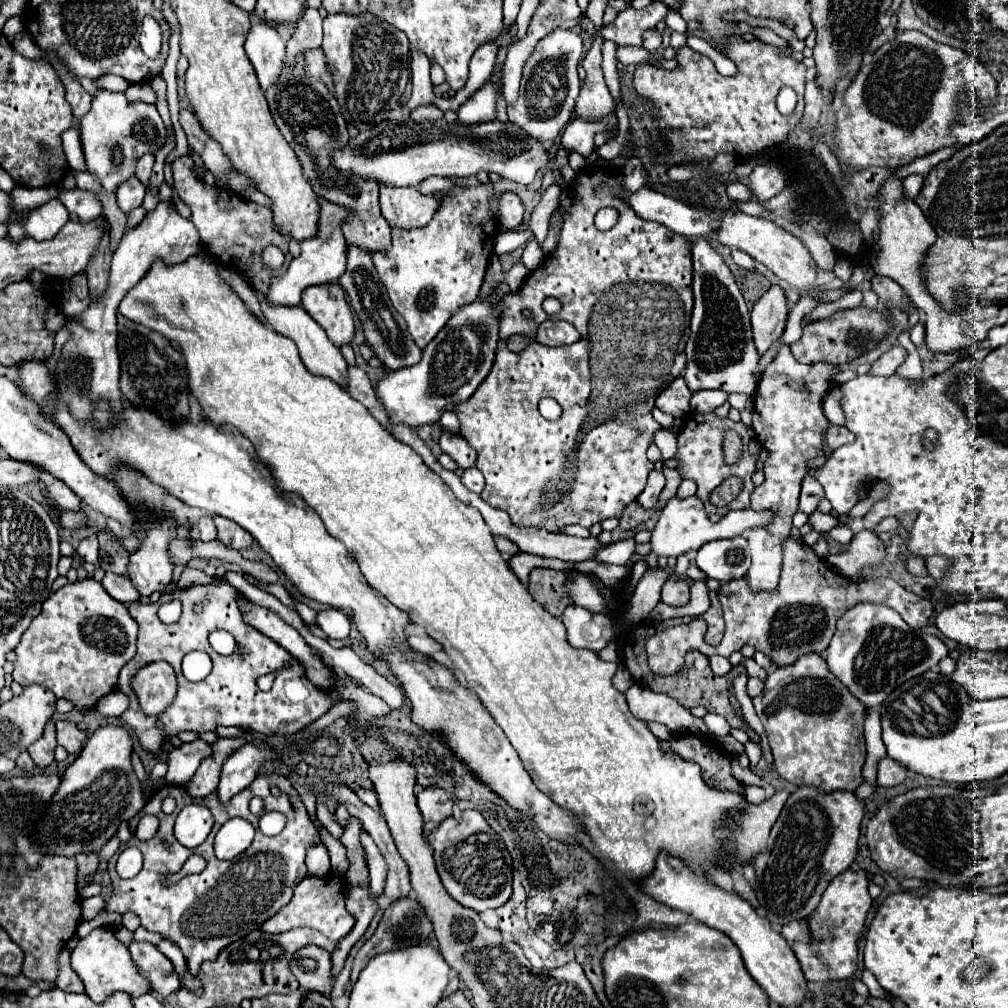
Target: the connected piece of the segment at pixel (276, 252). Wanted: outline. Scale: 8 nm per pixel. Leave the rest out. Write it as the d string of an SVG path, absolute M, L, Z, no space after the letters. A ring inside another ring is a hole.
M269 245L269 247L265 247L263 253L261 253L261 261L263 261L263 265L269 267L269 269L281 269L283 263L285 263L285 255L283 255L283 251L281 251L279 247Z

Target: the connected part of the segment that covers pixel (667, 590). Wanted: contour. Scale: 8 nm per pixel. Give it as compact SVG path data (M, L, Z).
M669 579L661 589L661 601L671 607L681 607L689 603L689 585L683 581Z

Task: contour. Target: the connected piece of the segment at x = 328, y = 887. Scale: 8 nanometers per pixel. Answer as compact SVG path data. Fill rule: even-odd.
M325 875L323 879L305 877L299 883L299 887L295 887L291 903L285 905L283 909L279 909L271 919L267 919L261 925L261 931L283 933L293 927L311 927L311 929L317 929L323 935L331 937L331 941L337 943L341 937L345 937L351 931L351 927L355 923L355 919L345 909L345 893L347 893L347 883L341 875ZM327 923L331 923L331 925L327 925Z

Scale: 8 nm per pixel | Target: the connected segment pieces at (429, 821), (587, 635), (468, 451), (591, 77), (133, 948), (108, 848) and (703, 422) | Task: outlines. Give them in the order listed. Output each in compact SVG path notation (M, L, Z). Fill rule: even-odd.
M427 787L417 793L417 805L423 815L423 835L427 837L441 821L453 815L453 799L443 789Z
M569 605L563 611L561 619L567 627L567 641L573 647L601 651L613 637L611 619L599 613L591 613L583 607Z
M443 431L441 439L439 439L439 447L441 447L443 453L447 453L451 459L455 459L459 467L469 469L469 467L475 465L477 455L475 455L475 451L471 449L471 445L461 435Z
M595 33L593 45L583 59L583 67L587 71L587 79L581 85L581 93L575 103L575 115L585 121L599 121L611 113L615 113L617 103L605 83L603 71L601 71L601 49L603 49L603 37L601 33Z
M133 941L129 945L129 951L135 965L139 967L139 973L151 981L155 991L159 991L161 995L169 995L179 989L181 981L173 963L153 943Z
M113 837L99 853L97 853L97 857L99 857L99 861L103 861L103 859L111 859L115 853L117 853L117 849L119 849L119 839L117 837Z
M715 411L713 413L689 413L685 419L683 419L683 429L679 431L677 435L677 453L675 453L675 461L677 461L677 471L681 473L683 479L693 479L697 483L697 497L703 501L705 509L709 515L725 515L729 511L735 511L735 509L749 509L749 499L754 491L754 484L752 482L752 475L756 469L757 457L747 449L749 443L753 441L749 429L739 421L731 421L729 417L719 417ZM725 429L735 429L741 437L743 437L743 443L745 443L745 453L739 461L739 465L735 467L727 467L725 461L723 461L723 451L721 451L721 441L723 441L723 431ZM727 477L739 477L743 479L743 489L741 493L723 509L719 507L713 507L709 503L709 493L721 485Z

